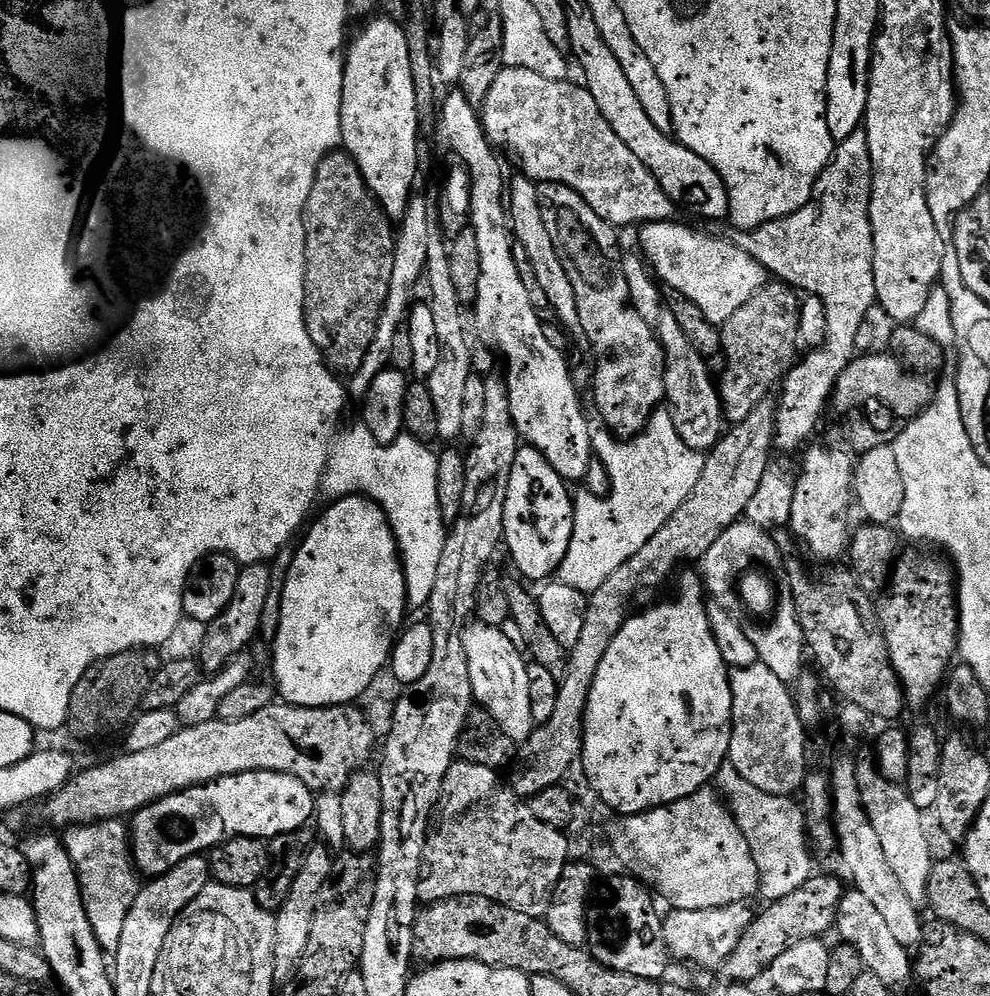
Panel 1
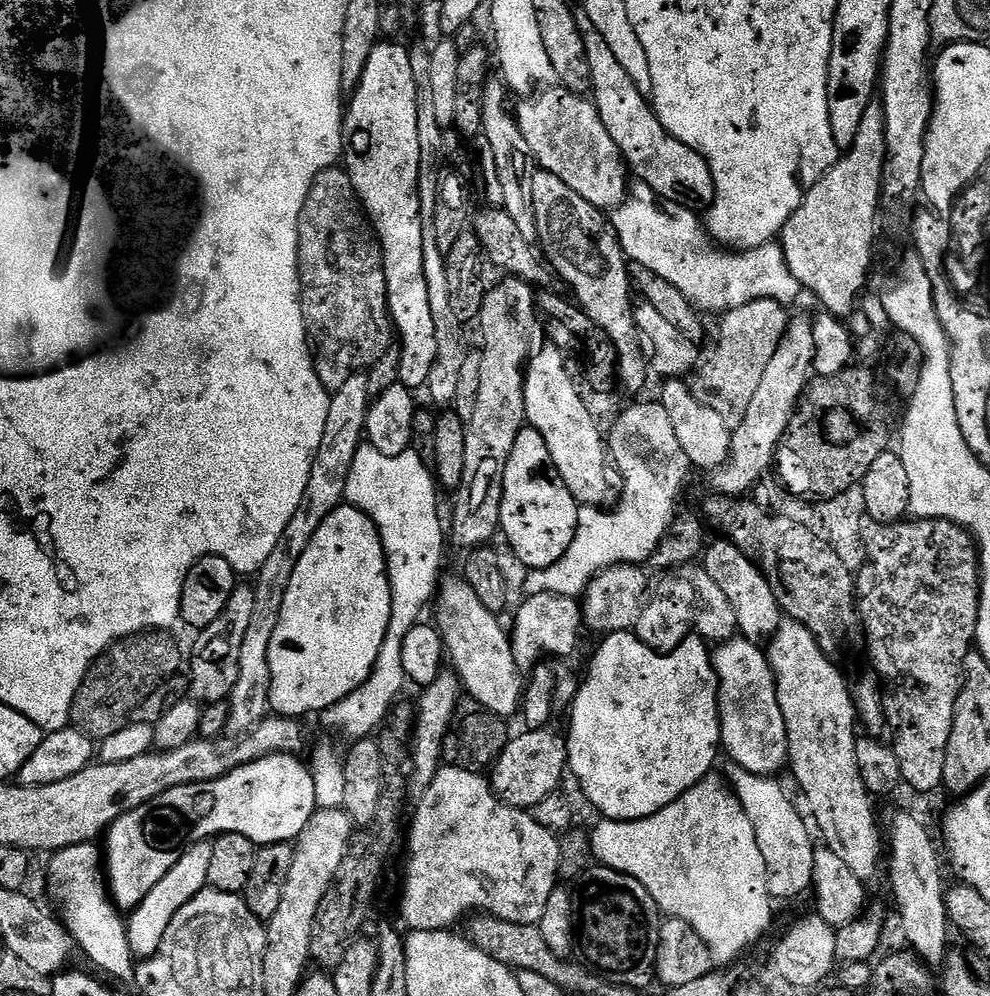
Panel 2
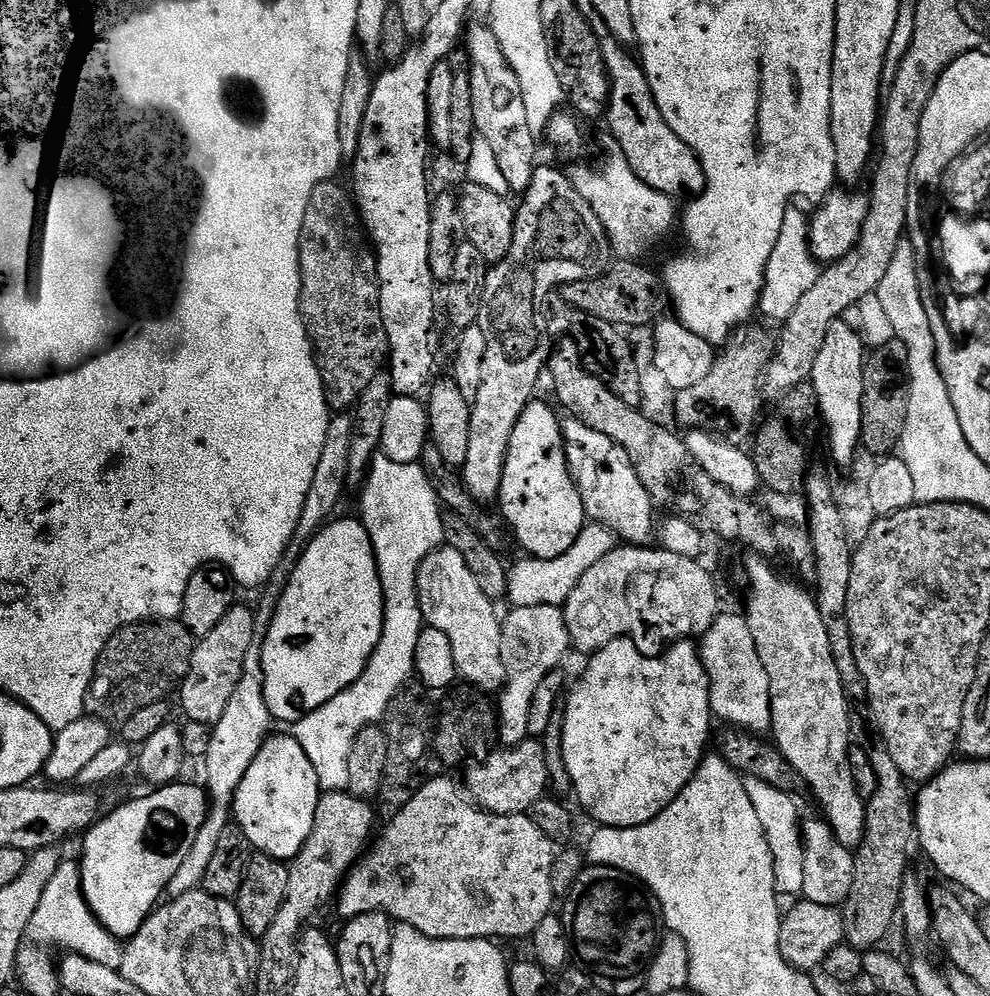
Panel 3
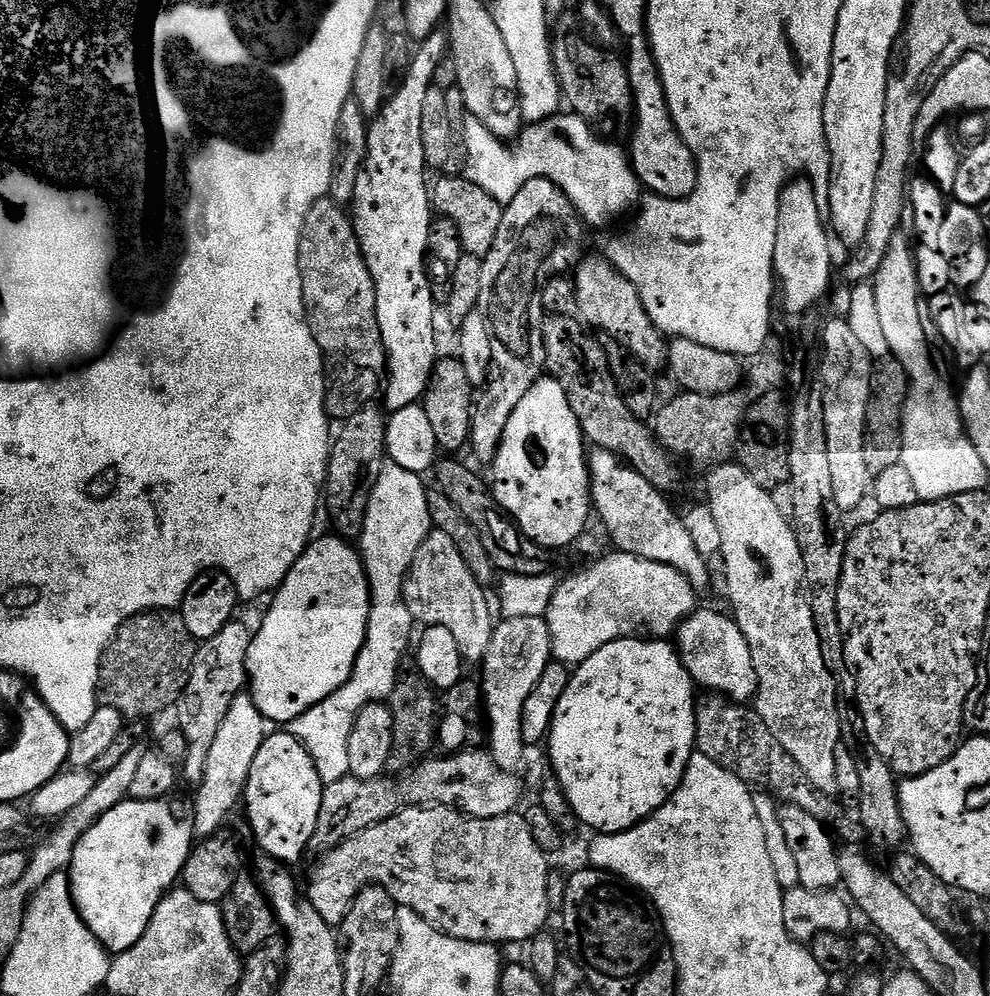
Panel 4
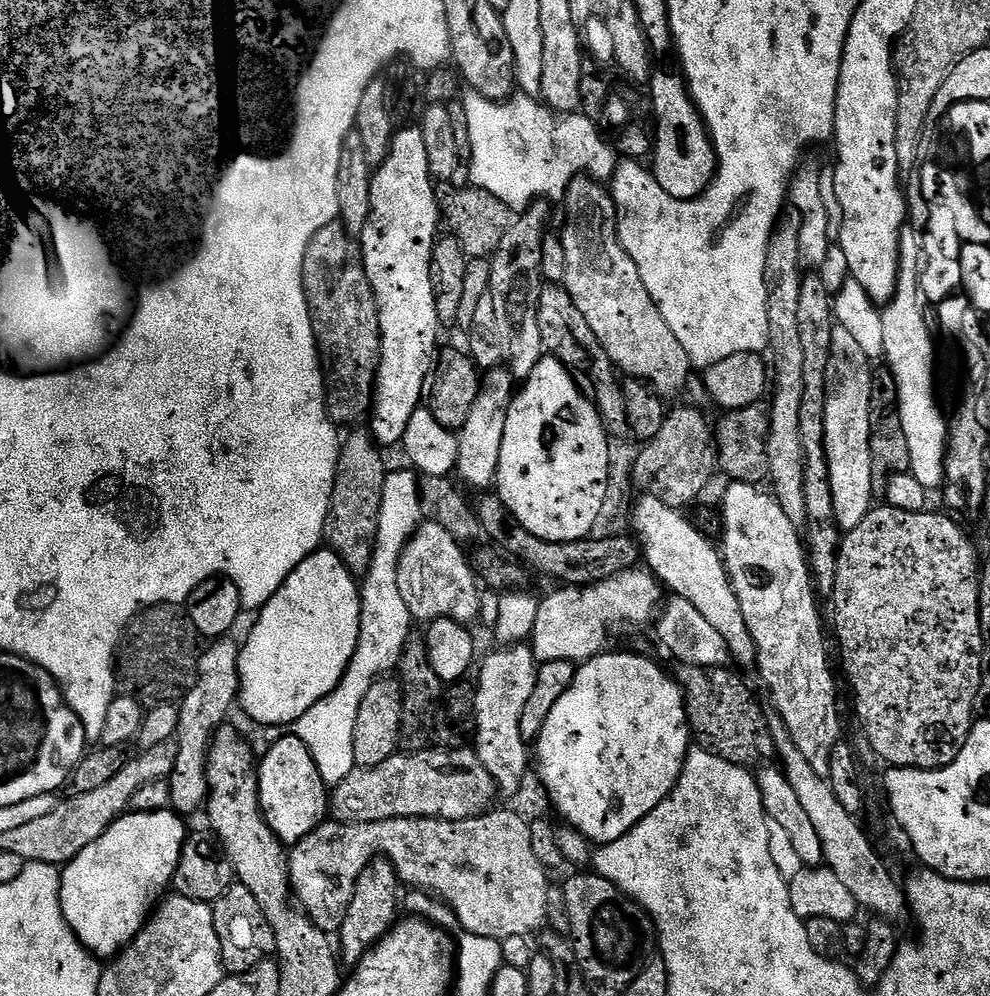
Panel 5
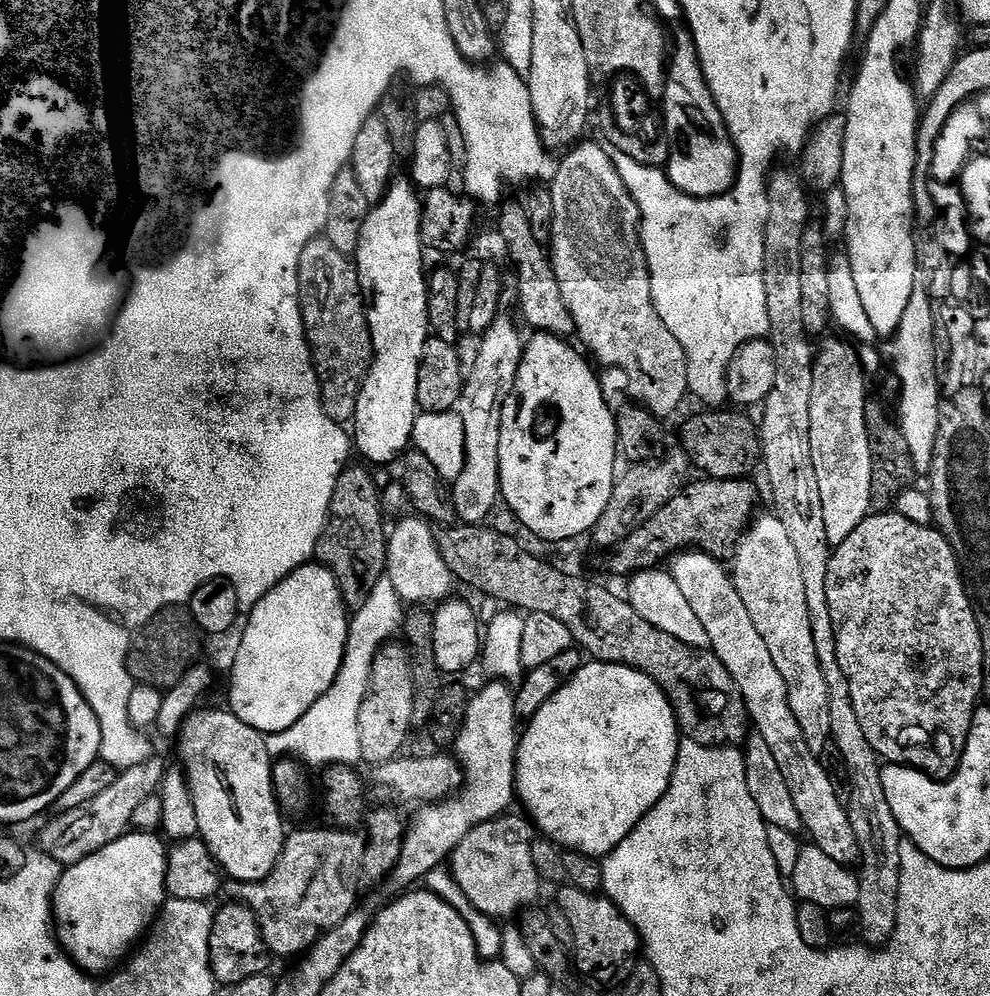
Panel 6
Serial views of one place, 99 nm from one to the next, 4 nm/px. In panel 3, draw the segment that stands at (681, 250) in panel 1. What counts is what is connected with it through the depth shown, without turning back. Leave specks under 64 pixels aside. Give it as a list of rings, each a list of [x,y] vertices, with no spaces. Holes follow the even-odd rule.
[[[613,147],[611,151],[612,161],[605,166],[604,173],[580,164],[570,172],[570,179],[574,190],[586,198],[590,210],[598,216],[598,222],[602,222],[613,253],[622,260],[640,260],[671,234],[675,224],[677,227],[678,208],[676,212],[673,197],[646,186],[646,182],[630,170],[630,162],[626,162],[620,148]],[[796,206],[789,207],[784,215],[780,237],[774,246],[774,254],[770,254],[760,308],[770,319],[777,322],[786,321],[790,318],[790,314],[794,314],[794,306],[802,302],[803,296],[814,287],[814,282],[818,282],[820,277],[821,265],[813,256],[808,242],[809,227],[809,217],[803,216]]]

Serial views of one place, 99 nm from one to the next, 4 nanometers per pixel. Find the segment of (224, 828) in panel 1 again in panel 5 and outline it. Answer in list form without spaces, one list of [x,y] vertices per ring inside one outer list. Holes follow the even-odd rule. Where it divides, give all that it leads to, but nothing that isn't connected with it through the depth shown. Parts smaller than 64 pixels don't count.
[[[294,734],[276,740],[259,761],[260,813],[270,830],[285,846],[297,844],[325,819],[330,808],[330,792],[318,774],[310,750]],[[171,810],[150,814],[129,811],[113,822],[106,834],[98,838],[98,842],[90,842],[90,846],[86,846],[82,854],[75,856],[69,864],[63,865],[60,873],[62,914],[72,933],[80,940],[80,944],[93,956],[115,957],[140,933],[150,910],[155,909],[158,901],[165,895],[164,887],[167,889],[171,885],[186,839],[183,823],[185,824],[185,821]]]

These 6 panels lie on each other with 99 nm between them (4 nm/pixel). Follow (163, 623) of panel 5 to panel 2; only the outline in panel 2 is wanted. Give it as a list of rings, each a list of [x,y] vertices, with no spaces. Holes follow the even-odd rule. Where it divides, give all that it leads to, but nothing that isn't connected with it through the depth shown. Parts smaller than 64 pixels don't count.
[[[166,630],[136,633],[112,644],[91,665],[76,691],[71,723],[93,740],[116,734],[128,726],[131,716],[162,684],[181,671],[182,650]]]

